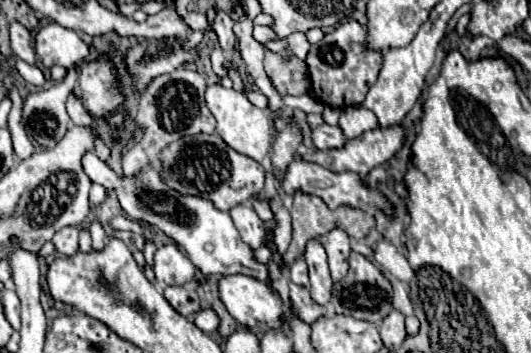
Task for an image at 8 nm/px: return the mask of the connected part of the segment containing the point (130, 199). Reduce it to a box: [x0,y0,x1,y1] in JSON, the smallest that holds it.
[81,151,271,287]

